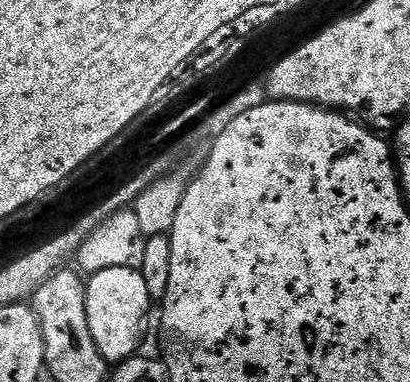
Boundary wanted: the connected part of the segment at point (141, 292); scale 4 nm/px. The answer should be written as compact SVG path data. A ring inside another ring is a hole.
M108 267L108 271L93 274L86 281L86 306L92 339L96 339L96 347L107 363L127 361L141 350L138 348L146 333L146 320L150 317L152 302L139 270Z

